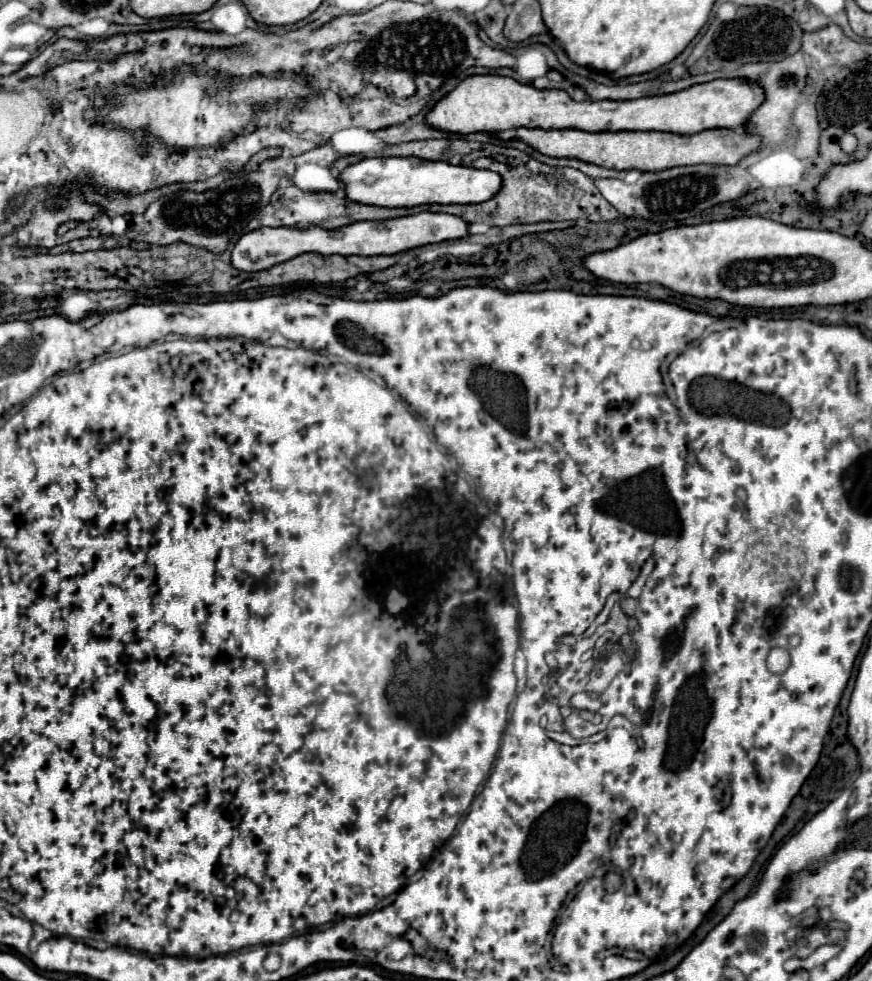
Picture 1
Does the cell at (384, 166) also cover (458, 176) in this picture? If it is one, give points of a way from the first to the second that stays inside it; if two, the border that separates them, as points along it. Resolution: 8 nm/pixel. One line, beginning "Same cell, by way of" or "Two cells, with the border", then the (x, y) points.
Same cell, by way of (422, 177)

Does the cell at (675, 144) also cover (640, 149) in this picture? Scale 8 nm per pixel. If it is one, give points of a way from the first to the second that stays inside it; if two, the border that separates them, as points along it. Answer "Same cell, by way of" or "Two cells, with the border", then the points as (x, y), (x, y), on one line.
Same cell, by way of (657, 153)

